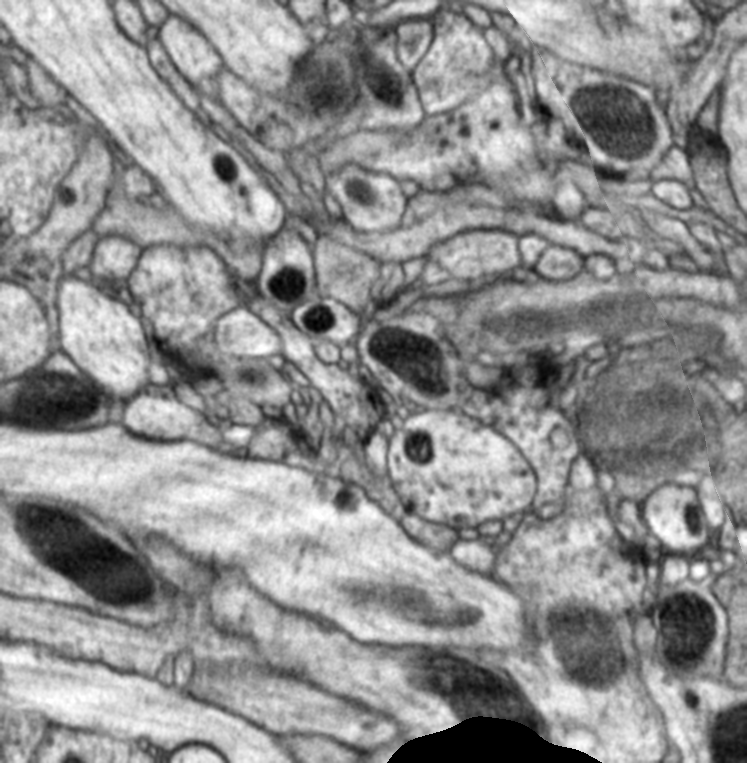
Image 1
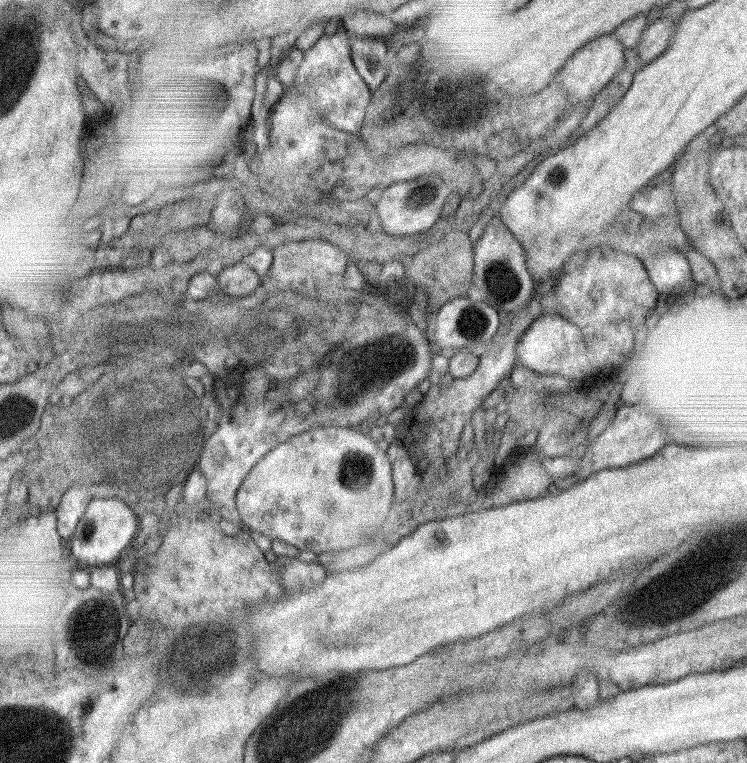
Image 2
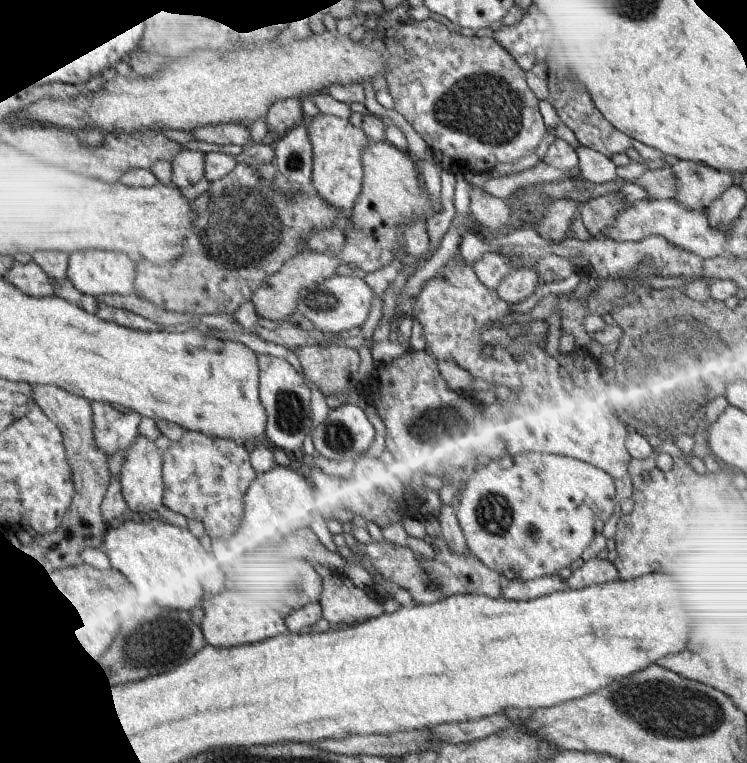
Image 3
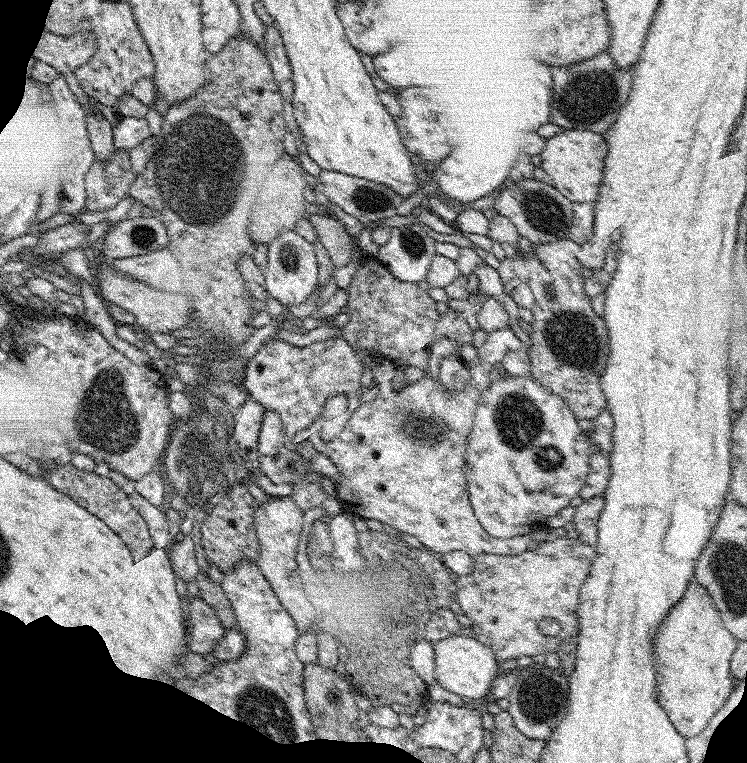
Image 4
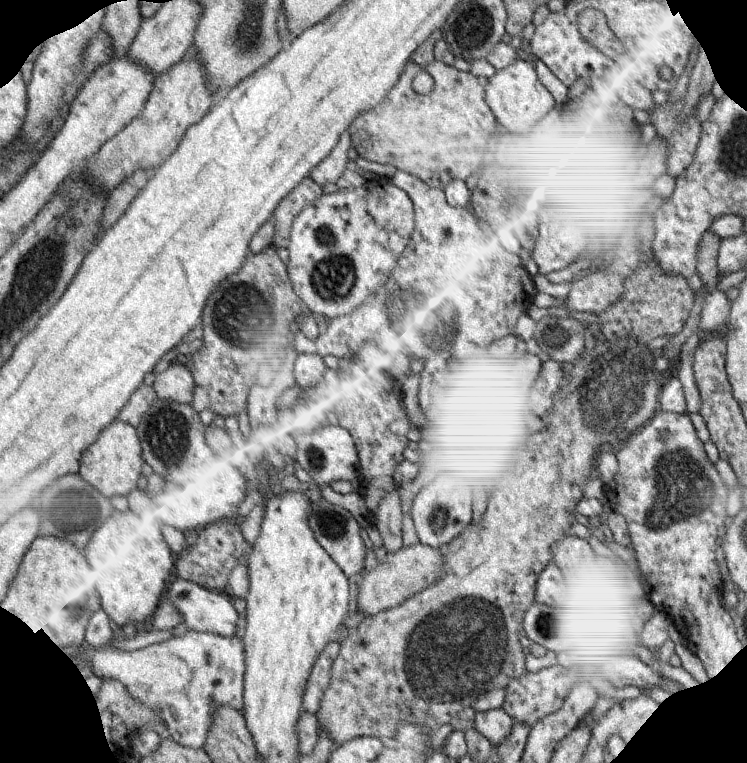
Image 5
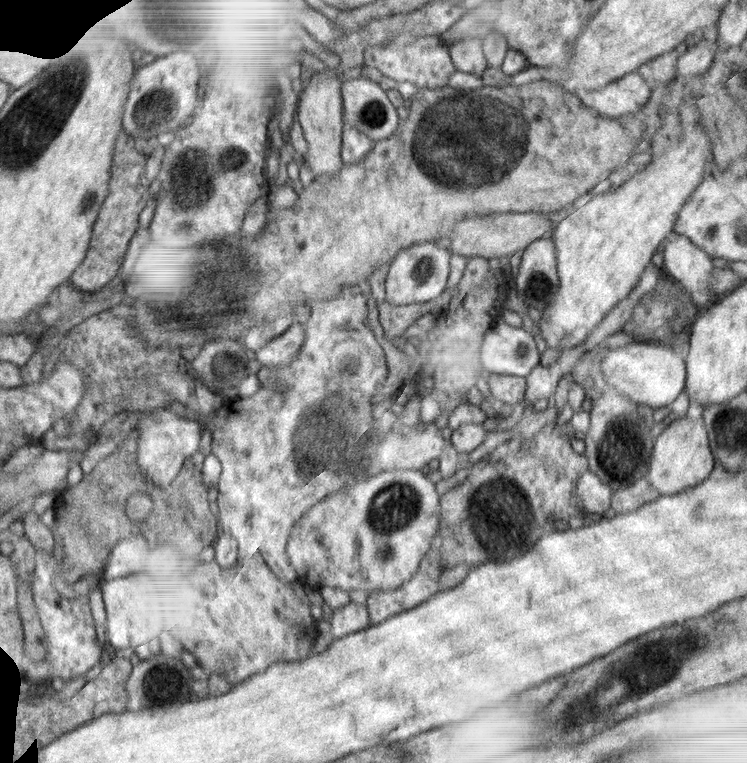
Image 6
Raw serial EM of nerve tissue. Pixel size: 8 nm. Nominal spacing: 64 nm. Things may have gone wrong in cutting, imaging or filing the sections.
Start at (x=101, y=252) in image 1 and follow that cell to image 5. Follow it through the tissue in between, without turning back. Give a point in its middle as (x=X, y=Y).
(x=202, y=610)

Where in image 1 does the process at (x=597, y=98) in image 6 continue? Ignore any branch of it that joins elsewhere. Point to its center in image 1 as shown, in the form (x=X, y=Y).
(x=194, y=59)

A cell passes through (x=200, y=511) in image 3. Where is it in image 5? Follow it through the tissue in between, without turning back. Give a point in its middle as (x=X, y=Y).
(x=220, y=545)

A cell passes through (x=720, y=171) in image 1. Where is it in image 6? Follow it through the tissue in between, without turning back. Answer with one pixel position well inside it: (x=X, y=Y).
(x=118, y=224)

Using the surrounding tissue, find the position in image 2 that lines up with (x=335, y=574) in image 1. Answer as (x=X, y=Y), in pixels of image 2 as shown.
(x=437, y=606)

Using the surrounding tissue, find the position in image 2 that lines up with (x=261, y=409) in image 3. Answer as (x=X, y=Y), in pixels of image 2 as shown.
(x=526, y=262)

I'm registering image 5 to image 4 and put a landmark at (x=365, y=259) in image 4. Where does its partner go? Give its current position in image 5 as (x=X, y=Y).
(x=372, y=474)

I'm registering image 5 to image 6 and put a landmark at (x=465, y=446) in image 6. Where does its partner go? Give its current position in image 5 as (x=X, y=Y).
(x=305, y=357)

